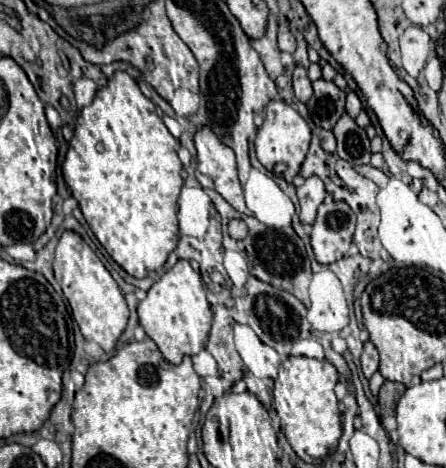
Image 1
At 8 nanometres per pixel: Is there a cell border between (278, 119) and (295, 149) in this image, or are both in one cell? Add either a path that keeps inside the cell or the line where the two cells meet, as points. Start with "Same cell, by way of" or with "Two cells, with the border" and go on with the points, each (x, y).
Same cell, by way of (284, 135)

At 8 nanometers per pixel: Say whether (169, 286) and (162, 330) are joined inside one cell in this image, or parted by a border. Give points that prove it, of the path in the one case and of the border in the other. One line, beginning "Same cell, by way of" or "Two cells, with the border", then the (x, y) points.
Same cell, by way of (170, 308)

